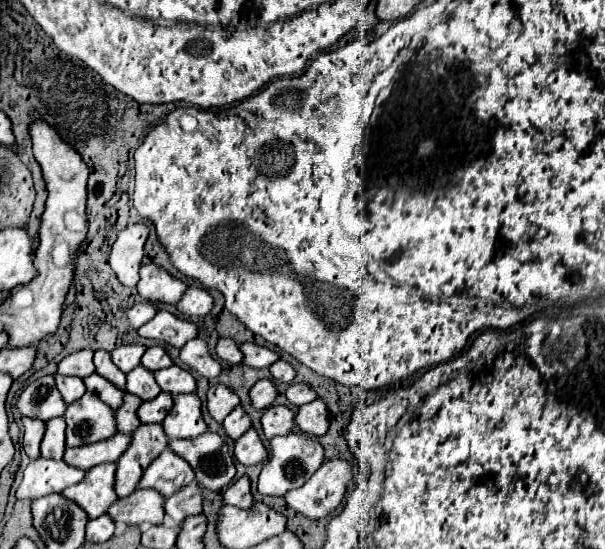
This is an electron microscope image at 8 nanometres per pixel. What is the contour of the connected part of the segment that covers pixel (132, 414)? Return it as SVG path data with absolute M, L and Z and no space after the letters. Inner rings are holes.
M131 394L125 396L125 404L117 410L119 432L123 432L123 434L133 434L133 432L141 426L141 420L139 420L139 416L137 416L137 410L139 410L141 402L143 402L143 400L139 400L139 396L131 396Z

